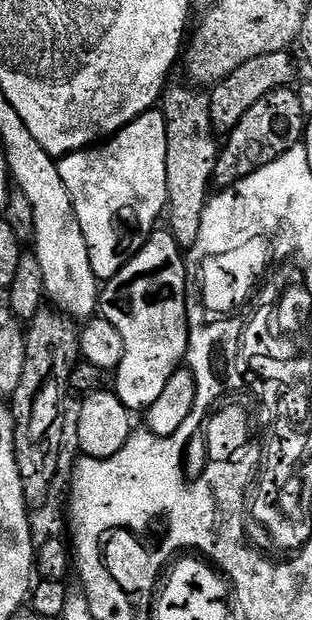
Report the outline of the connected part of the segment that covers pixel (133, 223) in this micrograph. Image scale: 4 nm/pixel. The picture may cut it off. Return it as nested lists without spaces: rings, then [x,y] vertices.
[[[160,109],[145,111],[135,117],[126,127],[104,141],[85,148],[84,151],[72,151],[57,159],[59,177],[71,193],[75,217],[83,229],[87,249],[91,257],[91,269],[99,281],[108,281],[143,249],[143,245],[158,226],[157,218],[162,218],[169,198],[167,197],[167,121]]]

